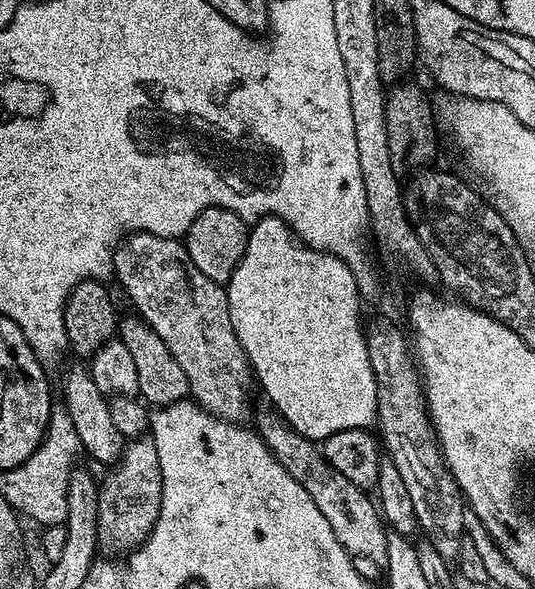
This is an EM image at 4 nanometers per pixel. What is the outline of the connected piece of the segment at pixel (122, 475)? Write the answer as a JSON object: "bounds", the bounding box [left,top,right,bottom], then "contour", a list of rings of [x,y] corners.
{"bounds":[99,434,161,553],"contour":[[[147,434],[128,439],[124,443],[123,453],[108,472],[111,473],[99,484],[99,542],[111,552],[126,553],[147,539],[161,510],[161,462],[157,462],[154,439]]]}

